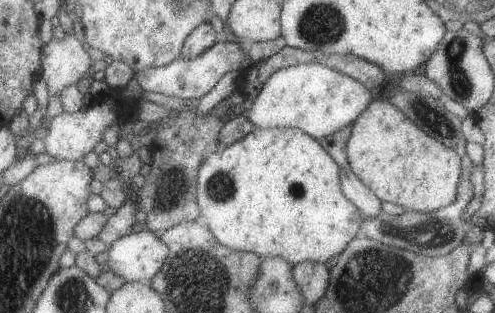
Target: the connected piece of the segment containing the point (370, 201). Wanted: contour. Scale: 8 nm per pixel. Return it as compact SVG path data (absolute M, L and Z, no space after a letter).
M351 168L347 173L340 170L340 181L344 195L360 210L363 218L374 219L379 216L382 211L381 201L356 177Z

